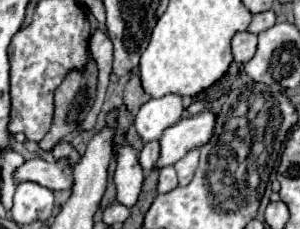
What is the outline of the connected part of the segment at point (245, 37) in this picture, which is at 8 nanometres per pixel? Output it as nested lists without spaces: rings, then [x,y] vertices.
[[[244,31],[232,37],[232,55],[238,65],[248,63],[254,57],[254,53],[256,53],[256,37],[252,33]]]

